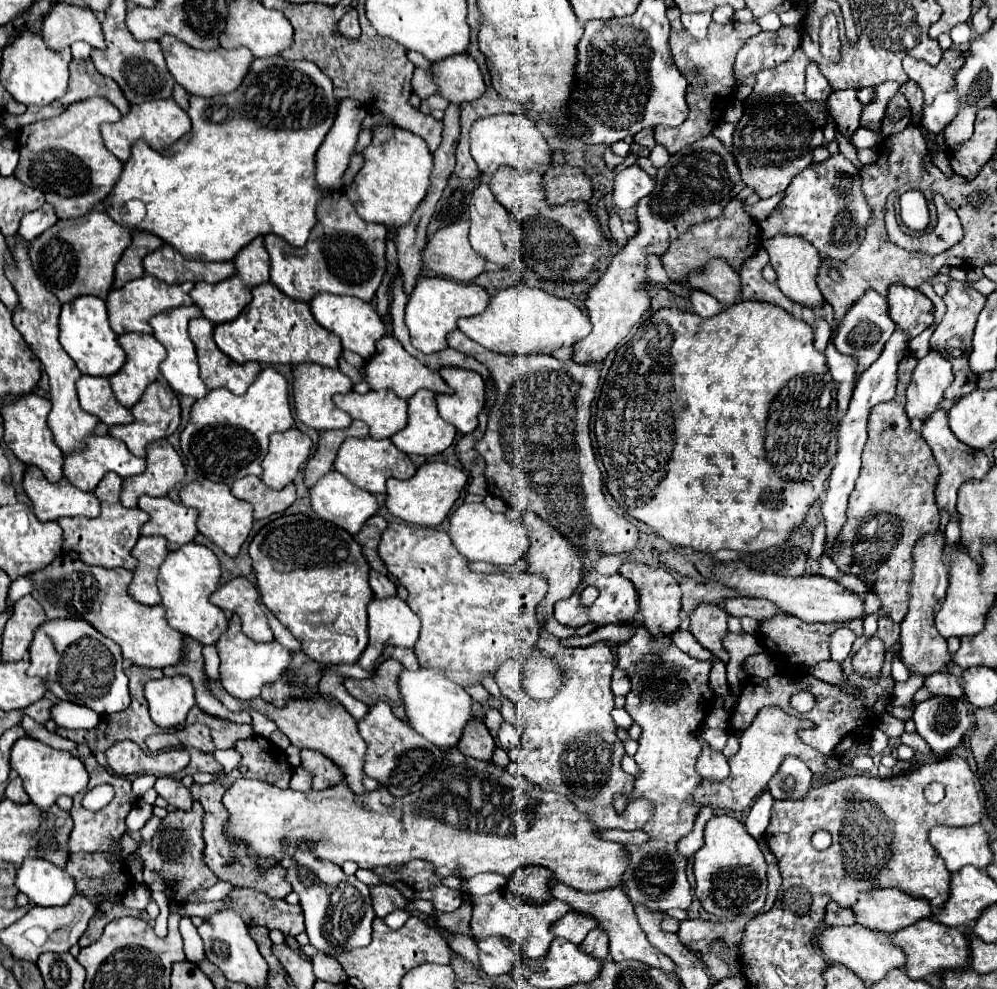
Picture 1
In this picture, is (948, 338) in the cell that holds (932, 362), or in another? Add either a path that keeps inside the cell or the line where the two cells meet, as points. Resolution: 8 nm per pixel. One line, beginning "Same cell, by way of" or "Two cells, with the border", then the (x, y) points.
Two cells, with the border (931, 348), (940, 351), (941, 355), (952, 363), (954, 381), (945, 389), (944, 397)

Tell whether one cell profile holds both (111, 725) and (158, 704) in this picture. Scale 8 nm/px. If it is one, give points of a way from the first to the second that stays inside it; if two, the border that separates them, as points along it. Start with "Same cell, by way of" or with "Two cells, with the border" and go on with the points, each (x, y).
Two cells, with the border (164, 676), (160, 679), (147, 681), (144, 684), (144, 696), (148, 701), (151, 719), (159, 727), (165, 729), (172, 729), (182, 725)

